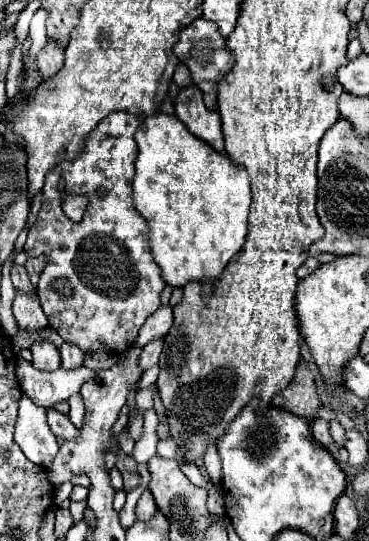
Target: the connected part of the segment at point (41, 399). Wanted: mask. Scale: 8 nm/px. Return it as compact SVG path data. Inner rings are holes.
M20 358L16 366L16 376L22 392L34 404L48 408L56 402L68 400L72 394L80 394L84 382L90 382L96 376L96 370L82 366L76 370L58 368L56 372L42 372Z

